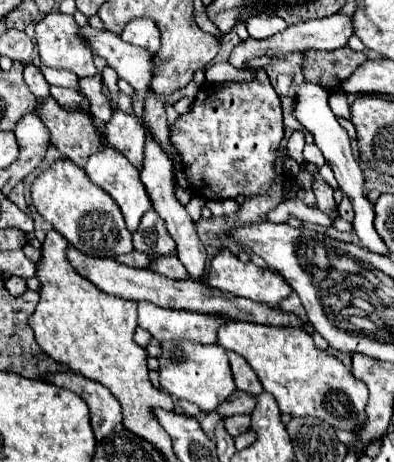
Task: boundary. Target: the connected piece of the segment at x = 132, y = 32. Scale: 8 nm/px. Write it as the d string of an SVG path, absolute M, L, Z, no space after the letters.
M133 19L131 23L127 23L119 37L125 43L147 49L149 53L155 53L159 49L159 31L155 31L155 23L151 23L149 19Z

